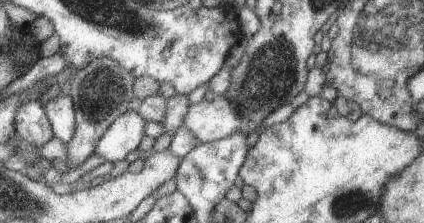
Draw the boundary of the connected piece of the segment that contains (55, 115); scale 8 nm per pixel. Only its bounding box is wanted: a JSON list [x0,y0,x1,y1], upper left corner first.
[46,93,77,145]

